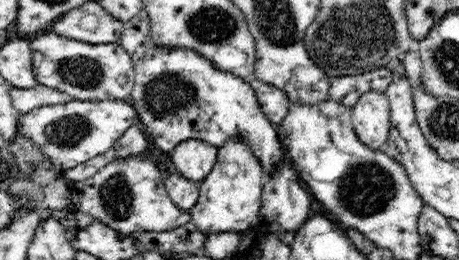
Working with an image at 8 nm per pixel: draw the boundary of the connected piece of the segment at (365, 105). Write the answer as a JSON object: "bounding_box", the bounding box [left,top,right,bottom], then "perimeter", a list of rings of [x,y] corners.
{"bounding_box":[351,90,391,150],"perimeter":[[[376,90],[362,94],[351,115],[358,138],[370,149],[383,150],[391,125],[387,94]]]}

